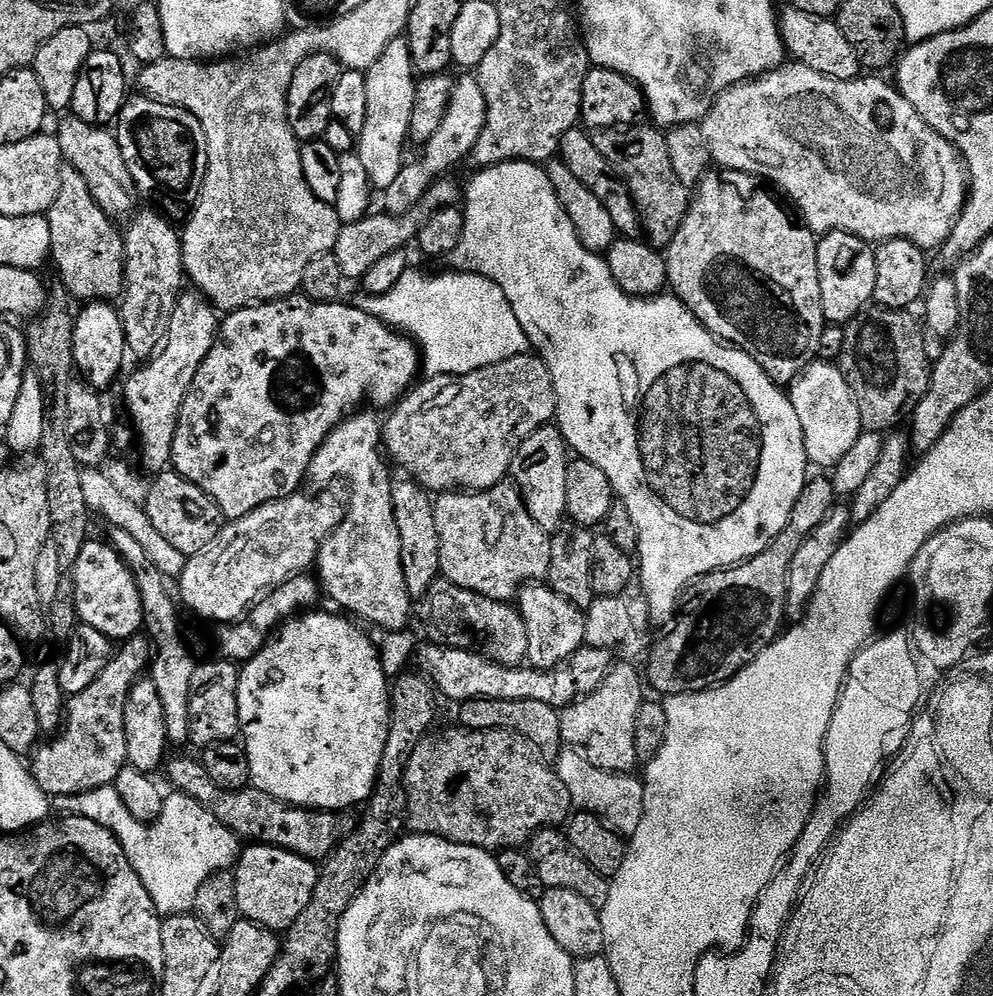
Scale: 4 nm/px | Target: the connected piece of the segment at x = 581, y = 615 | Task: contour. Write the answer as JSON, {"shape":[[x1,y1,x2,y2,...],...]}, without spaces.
{"shape":[[528,586,519,593,518,611,524,618,527,663,534,668,553,668,585,647,585,613,550,586]]}

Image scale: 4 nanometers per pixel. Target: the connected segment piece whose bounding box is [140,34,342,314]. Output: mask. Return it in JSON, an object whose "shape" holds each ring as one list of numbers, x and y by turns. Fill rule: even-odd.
{"shape":[[296,34,296,37,285,35,275,42,269,42,239,58,220,58,215,62,201,62,198,60,174,60,161,58,151,61,149,67,140,76,140,84,145,88,145,93,152,94,157,88,158,99,164,104,176,104,179,108,185,108,198,122,202,122,202,130,206,134,208,143,208,173,204,179,204,185,200,188,200,197,191,205,192,217,188,225,179,233,181,242,181,258,183,260,183,271,187,279,193,280,195,291,201,292,212,307,221,313,227,314,237,312,240,308,251,308,254,304,267,304,270,300,283,300,284,297,300,292,300,283,304,272,310,266,310,262,327,257,335,249,338,236,342,227,339,214,335,207,320,200,313,192,312,187,306,182,302,170,302,144,294,135,293,125,288,123,288,91,290,82,294,78,294,70,301,60,309,55,307,35]]}

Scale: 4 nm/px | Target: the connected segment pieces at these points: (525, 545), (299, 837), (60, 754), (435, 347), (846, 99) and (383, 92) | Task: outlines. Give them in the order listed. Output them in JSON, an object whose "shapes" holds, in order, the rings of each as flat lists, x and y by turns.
{"shapes":[[[508,483,483,490,453,490,434,500,443,579,448,579,449,585,501,602,515,601,525,586,543,581,552,557,552,536,534,522,519,487]],[[176,758,167,763,168,776,171,782,180,790,192,796,192,800,211,810,224,825,226,825,236,835,247,838,252,835,253,841,261,844,273,844,275,848,284,848,288,852,296,852,300,856,305,856,307,860,313,862,323,862,328,859,333,851,341,844,341,841,347,839,352,832,356,831,357,821,351,820,351,815,323,810,309,810,307,808,298,808,295,804,284,804,278,798,266,794,262,790,253,788,241,788,238,791,223,791,206,774,203,763,199,760,190,758]],[[140,634,133,636,131,640,123,641,119,648,120,653,105,663,98,678,94,678,94,682,86,686,86,690,67,701,68,717,64,720,60,737,49,744,41,743,31,757,32,777,49,797,78,797,96,788,115,785,119,772,128,764,124,741,124,711,128,705,130,690,136,685,136,681,145,675,153,659,154,648]],[[410,270,402,274,402,282,398,282,394,290,384,295,361,295,356,306,415,341,422,353,423,371,428,372,429,377,465,376,474,370,482,370,486,366,525,355,530,348,528,335,526,330,522,330,516,311,499,286,493,280,476,276,472,272,447,271,431,276,428,272]],[[799,62,787,63,773,67,771,72,765,72,762,76,733,83,736,84,733,88,725,87,713,100,711,110,702,121,704,137,708,143,708,149,712,151,713,161,717,165,720,163,721,169,728,168,724,170,729,173,743,172,748,178,761,176,764,180,773,180,800,207,800,212,804,215,803,223,811,232,817,234,852,232,869,242,909,240,925,250,939,249,960,220,970,187,970,181,966,175,966,165,963,159,958,158,955,144,942,134,935,132,925,122,922,114,918,114,918,110,914,110,914,106,901,94,895,83,888,81,887,84,886,81,876,77,879,75,861,74,854,80,835,80,829,76,823,76,818,70,808,68]],[[407,39,390,42,386,50,364,72,366,82,366,122,358,133,358,155,366,168,371,187,383,190,394,184,406,165,404,144,409,143,410,122,416,112,416,82,418,73,412,64,411,47]]]}

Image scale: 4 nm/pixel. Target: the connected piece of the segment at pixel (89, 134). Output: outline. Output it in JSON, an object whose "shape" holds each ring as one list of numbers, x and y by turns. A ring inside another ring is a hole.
{"shape":[[73,114,68,118,69,120,61,122,60,132,58,131,58,139,66,153,67,163,84,175,96,201,103,206,105,212,117,214,116,212,126,211,132,204,132,192,137,191,137,186,115,135,109,129,107,132,106,127,88,124]]}

